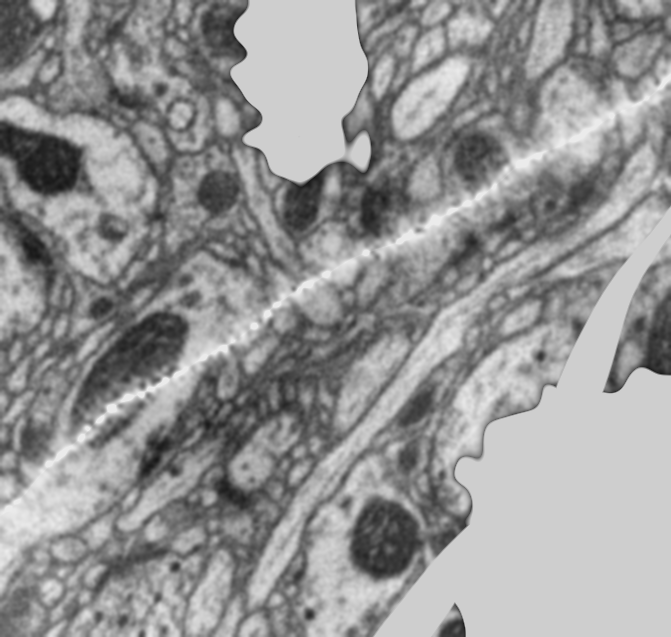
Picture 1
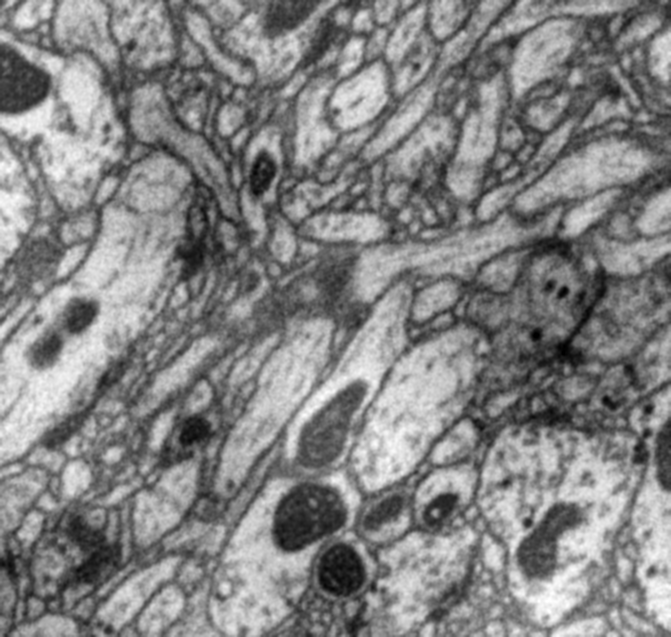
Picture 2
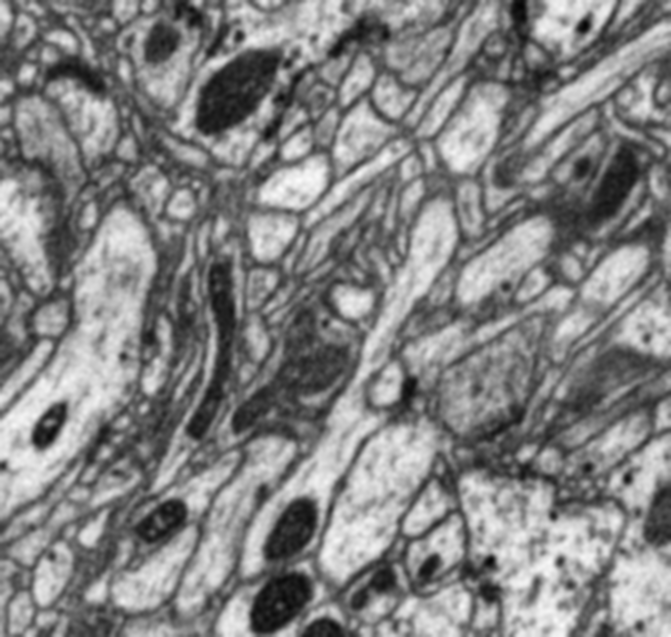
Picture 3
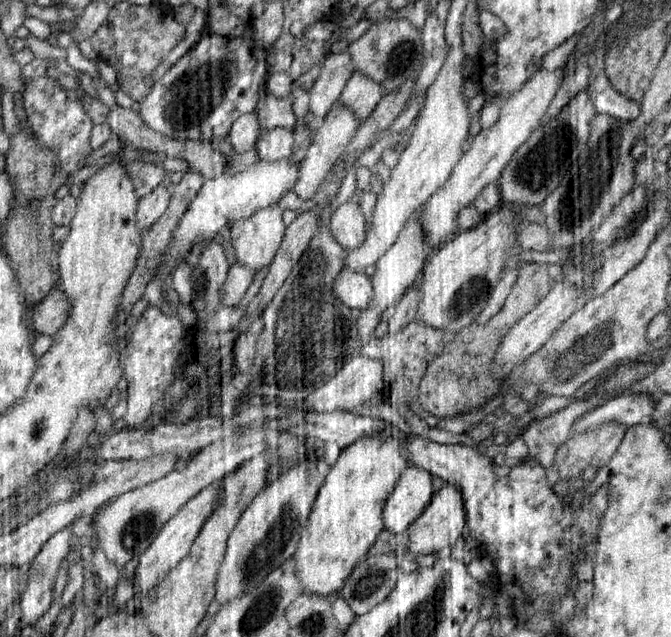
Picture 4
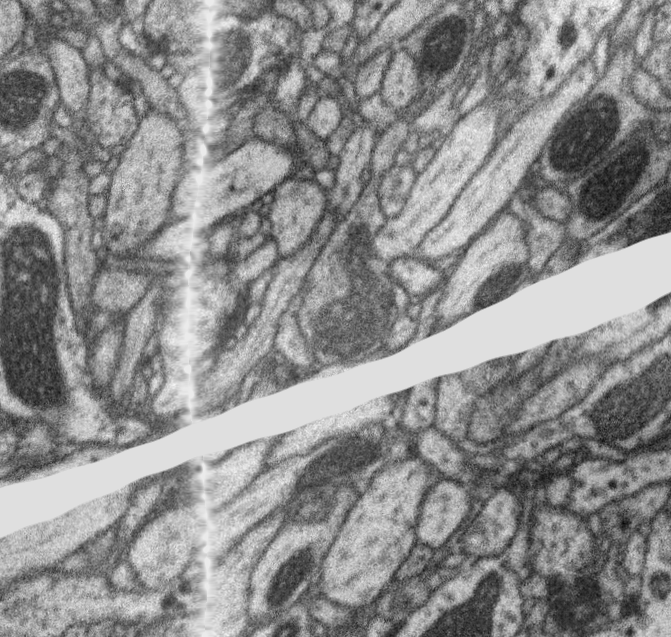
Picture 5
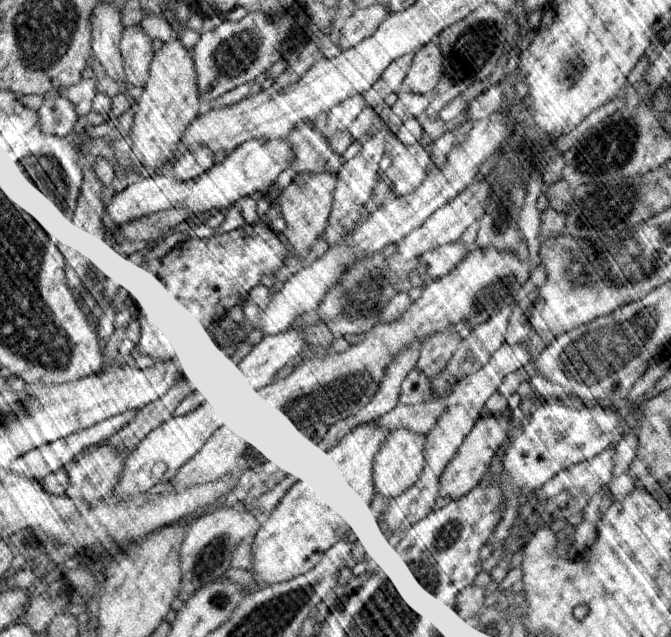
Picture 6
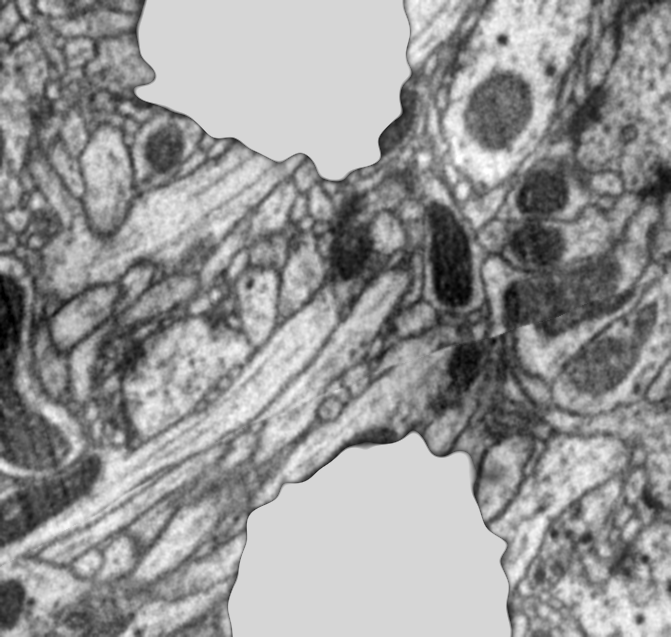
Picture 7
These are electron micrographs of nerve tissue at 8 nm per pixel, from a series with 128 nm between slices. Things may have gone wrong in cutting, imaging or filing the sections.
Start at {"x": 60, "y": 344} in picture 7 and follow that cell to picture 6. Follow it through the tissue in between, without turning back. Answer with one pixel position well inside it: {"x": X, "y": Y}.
{"x": 247, "y": 171}

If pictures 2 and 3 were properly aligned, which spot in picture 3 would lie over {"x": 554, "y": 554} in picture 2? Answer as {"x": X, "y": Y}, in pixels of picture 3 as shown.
{"x": 540, "y": 614}

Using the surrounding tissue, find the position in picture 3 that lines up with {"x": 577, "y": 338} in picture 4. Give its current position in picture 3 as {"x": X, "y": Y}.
{"x": 590, "y": 356}

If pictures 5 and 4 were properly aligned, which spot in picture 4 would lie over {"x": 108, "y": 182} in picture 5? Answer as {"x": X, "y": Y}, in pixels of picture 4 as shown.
{"x": 67, "y": 209}

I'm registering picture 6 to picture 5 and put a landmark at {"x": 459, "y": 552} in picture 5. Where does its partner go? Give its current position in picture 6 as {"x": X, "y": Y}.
{"x": 420, "y": 505}

